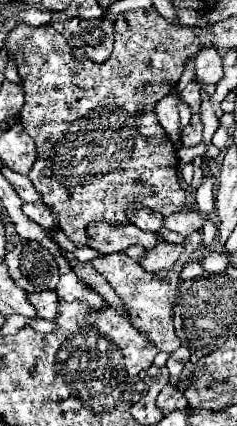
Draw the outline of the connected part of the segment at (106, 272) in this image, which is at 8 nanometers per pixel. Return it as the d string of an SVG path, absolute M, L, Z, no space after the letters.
M125 251L101 255L91 261L93 267L109 281L109 285L115 289L115 293L127 305L133 327L139 329L143 335L147 335L147 339L151 339L151 343L155 343L155 347L165 353L171 353L181 345L181 341L173 329L173 297L177 293L181 269L184 268L184 263L188 258L186 256L179 258L173 271L169 271L169 273L147 273L147 271L143 271L143 267L139 267L137 261L129 259L125 255Z

